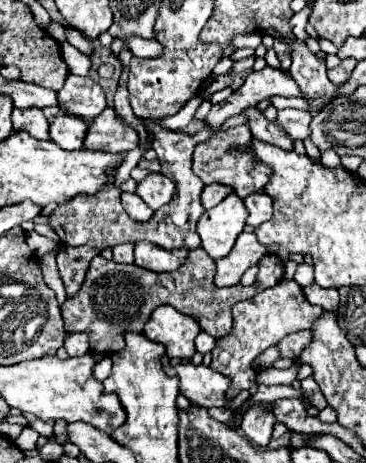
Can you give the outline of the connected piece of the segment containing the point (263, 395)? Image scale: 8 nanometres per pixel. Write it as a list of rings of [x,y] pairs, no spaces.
[[[258,385],[258,391],[248,401],[276,401],[276,399],[300,399],[302,403],[310,403],[302,389],[294,389],[292,385]]]

